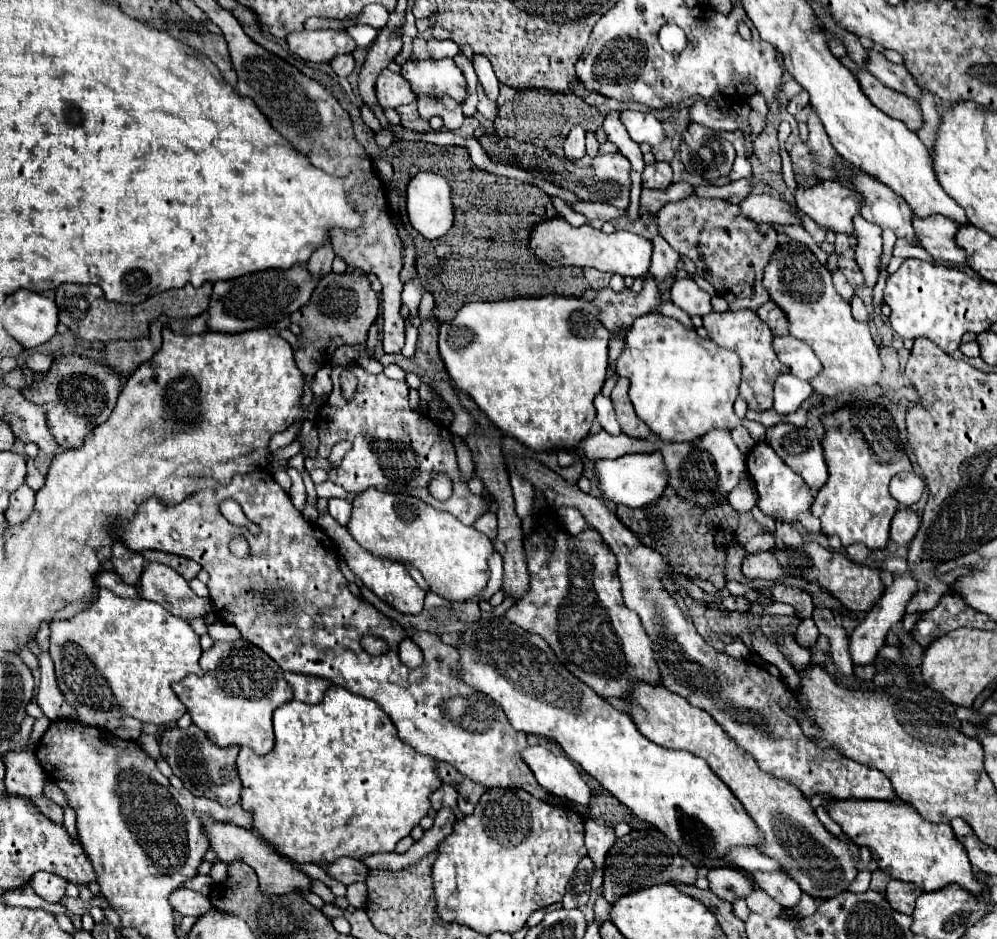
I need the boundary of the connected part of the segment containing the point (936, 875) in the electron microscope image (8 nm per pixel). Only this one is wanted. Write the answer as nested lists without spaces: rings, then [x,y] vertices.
[[[833,800],[827,804],[827,812],[853,844],[869,848],[873,860],[891,878],[913,882],[925,892],[959,884],[973,896],[979,896],[981,886],[971,862],[949,824],[933,824],[911,804],[899,800]]]

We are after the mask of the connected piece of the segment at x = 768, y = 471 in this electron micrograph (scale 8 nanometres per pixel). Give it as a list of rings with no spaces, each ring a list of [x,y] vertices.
[[[767,442],[756,444],[746,457],[747,472],[751,477],[755,488],[757,488],[757,506],[773,516],[775,520],[785,520],[785,522],[793,522],[797,520],[797,514],[801,512],[809,512],[809,506],[813,504],[813,492],[811,488],[803,482],[803,478],[799,478],[799,474],[791,472],[789,466],[771,450]]]

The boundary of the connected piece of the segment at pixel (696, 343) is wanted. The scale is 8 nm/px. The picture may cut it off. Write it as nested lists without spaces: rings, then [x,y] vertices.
[[[659,312],[635,318],[615,366],[617,376],[625,376],[631,382],[629,398],[637,416],[663,442],[693,442],[713,428],[735,428],[739,424],[739,418],[733,412],[741,382],[741,360],[737,352],[717,346],[711,338],[701,338],[693,328],[685,328],[675,318],[667,318]]]

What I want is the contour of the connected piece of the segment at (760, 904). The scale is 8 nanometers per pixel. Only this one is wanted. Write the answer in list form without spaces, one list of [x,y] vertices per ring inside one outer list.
[[[753,890],[753,894],[751,896],[747,896],[747,906],[749,906],[749,910],[751,912],[755,912],[755,914],[761,914],[761,916],[765,916],[765,918],[775,918],[775,916],[779,916],[781,912],[783,912],[783,908],[775,902],[775,900],[771,900],[771,896],[767,896],[763,890]]]

